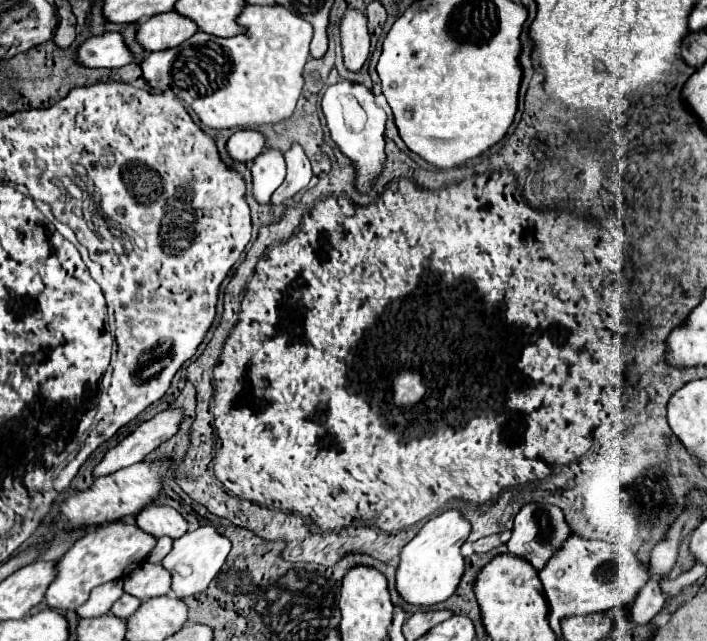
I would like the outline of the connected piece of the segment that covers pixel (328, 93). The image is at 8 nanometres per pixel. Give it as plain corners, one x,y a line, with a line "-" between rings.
339,80
337,84
329,86
323,94
321,106
333,142
357,168
357,178
355,178
357,188
361,192
369,192
385,166
385,140
383,140
385,120
387,120
385,112
377,108
373,100
373,92
369,88
349,80

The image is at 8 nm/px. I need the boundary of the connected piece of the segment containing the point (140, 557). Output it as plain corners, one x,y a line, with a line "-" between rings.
113,522
101,528
89,530
85,536
77,538
71,548
55,562
57,574
45,592
45,602
55,610
75,610
87,602
93,588
109,582
121,580
131,568
139,566
155,546
155,538
141,532
135,524

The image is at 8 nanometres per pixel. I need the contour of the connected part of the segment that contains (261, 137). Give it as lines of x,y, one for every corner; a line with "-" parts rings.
237,130
227,142
229,156
237,162
253,160
265,148
265,140
265,134
257,130

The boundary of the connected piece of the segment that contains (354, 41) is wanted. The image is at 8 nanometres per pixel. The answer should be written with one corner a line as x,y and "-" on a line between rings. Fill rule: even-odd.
357,8
345,10
339,24
339,34
341,34
345,66
351,72
357,72
369,56
369,32
367,32
365,12

